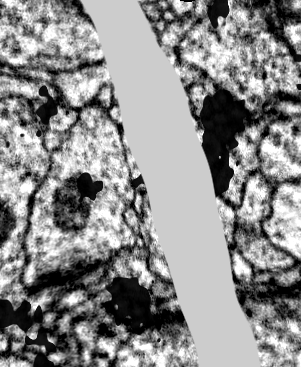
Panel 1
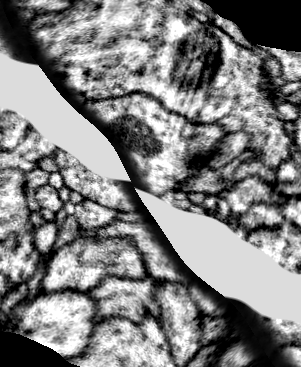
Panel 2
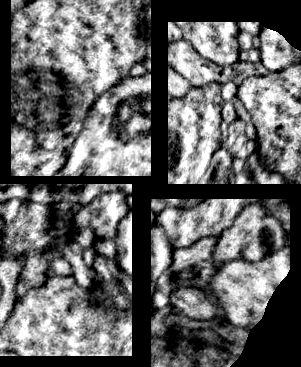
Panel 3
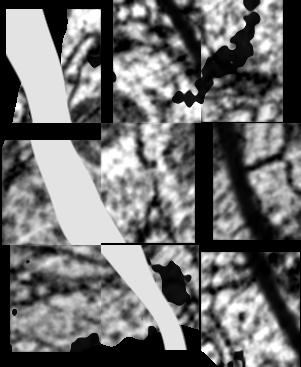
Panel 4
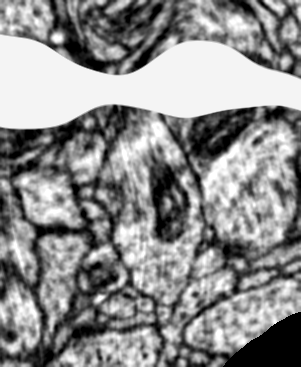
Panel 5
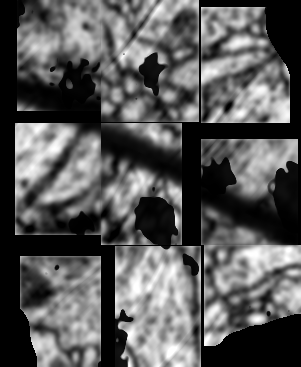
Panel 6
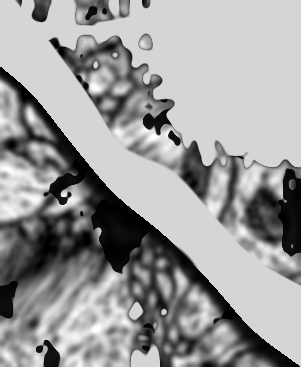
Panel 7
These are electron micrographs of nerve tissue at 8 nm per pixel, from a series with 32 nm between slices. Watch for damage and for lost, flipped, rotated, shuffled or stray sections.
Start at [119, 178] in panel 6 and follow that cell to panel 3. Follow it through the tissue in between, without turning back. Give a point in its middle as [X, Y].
[106, 211]

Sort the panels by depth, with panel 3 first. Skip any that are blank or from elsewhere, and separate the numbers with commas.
3, 5, 4, 1, 2, 6, 7

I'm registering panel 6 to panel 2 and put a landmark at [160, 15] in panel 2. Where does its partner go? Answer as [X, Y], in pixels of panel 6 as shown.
[290, 154]

